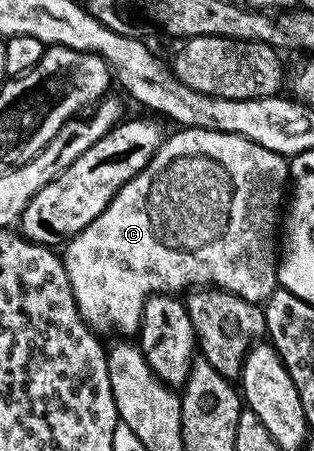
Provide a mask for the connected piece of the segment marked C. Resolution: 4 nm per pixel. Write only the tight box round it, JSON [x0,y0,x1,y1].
[60,128,290,337]

